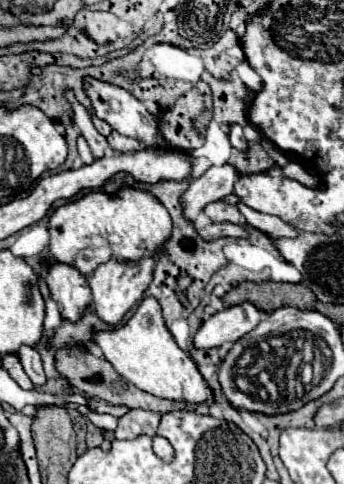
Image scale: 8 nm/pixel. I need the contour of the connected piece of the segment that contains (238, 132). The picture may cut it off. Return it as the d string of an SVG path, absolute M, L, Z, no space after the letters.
M233 124L233 126L231 126L229 140L231 140L231 146L237 148L239 152L245 154L245 152L249 150L249 142L247 142L247 138L245 138L245 134L243 134L243 128L241 128L239 124Z

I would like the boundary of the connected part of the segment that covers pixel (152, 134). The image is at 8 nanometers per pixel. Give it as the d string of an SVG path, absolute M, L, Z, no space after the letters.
M93 78L85 80L85 92L91 98L91 104L95 108L95 116L97 118L105 120L113 130L117 130L123 136L139 140L145 146L157 146L157 142L161 140L159 122L153 116L153 112L143 102L139 102L133 94L129 94L127 90L123 90L119 86L113 86L113 84L107 84L107 82L99 82L99 80L93 80Z

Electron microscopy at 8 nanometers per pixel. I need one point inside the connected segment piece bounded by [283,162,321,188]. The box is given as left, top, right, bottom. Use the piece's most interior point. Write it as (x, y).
(295, 171)

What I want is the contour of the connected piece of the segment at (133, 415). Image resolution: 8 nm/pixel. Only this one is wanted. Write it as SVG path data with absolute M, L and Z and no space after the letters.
M129 410L123 418L119 418L118 426L114 431L115 437L117 440L131 440L141 434L155 436L159 422L161 422L161 412Z

